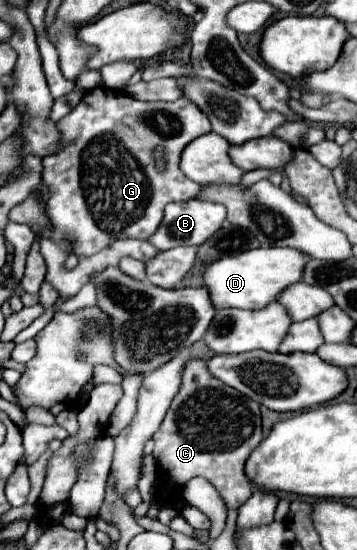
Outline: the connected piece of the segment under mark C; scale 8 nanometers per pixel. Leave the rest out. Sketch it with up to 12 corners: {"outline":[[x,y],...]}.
{"outline":[[205,360],[183,368],[153,440],[169,498],[195,476],[253,494],[259,404]]}

